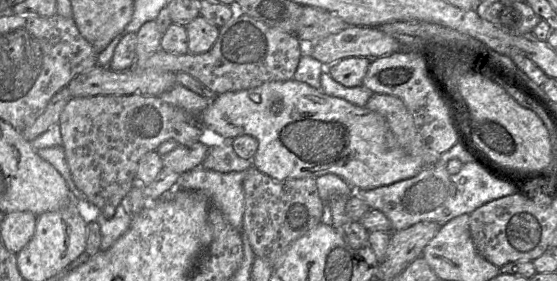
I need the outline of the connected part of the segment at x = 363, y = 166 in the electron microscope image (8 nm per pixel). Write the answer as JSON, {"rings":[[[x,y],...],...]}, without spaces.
{"rings":[[[269,81],[259,86],[217,95],[208,107],[194,116],[195,124],[210,129],[227,140],[250,135],[258,141],[252,165],[277,180],[318,178],[334,174],[354,190],[369,190],[416,176],[423,168],[413,157],[393,145],[388,124],[379,113],[356,106],[344,99],[329,96],[322,90],[296,81]]]}

